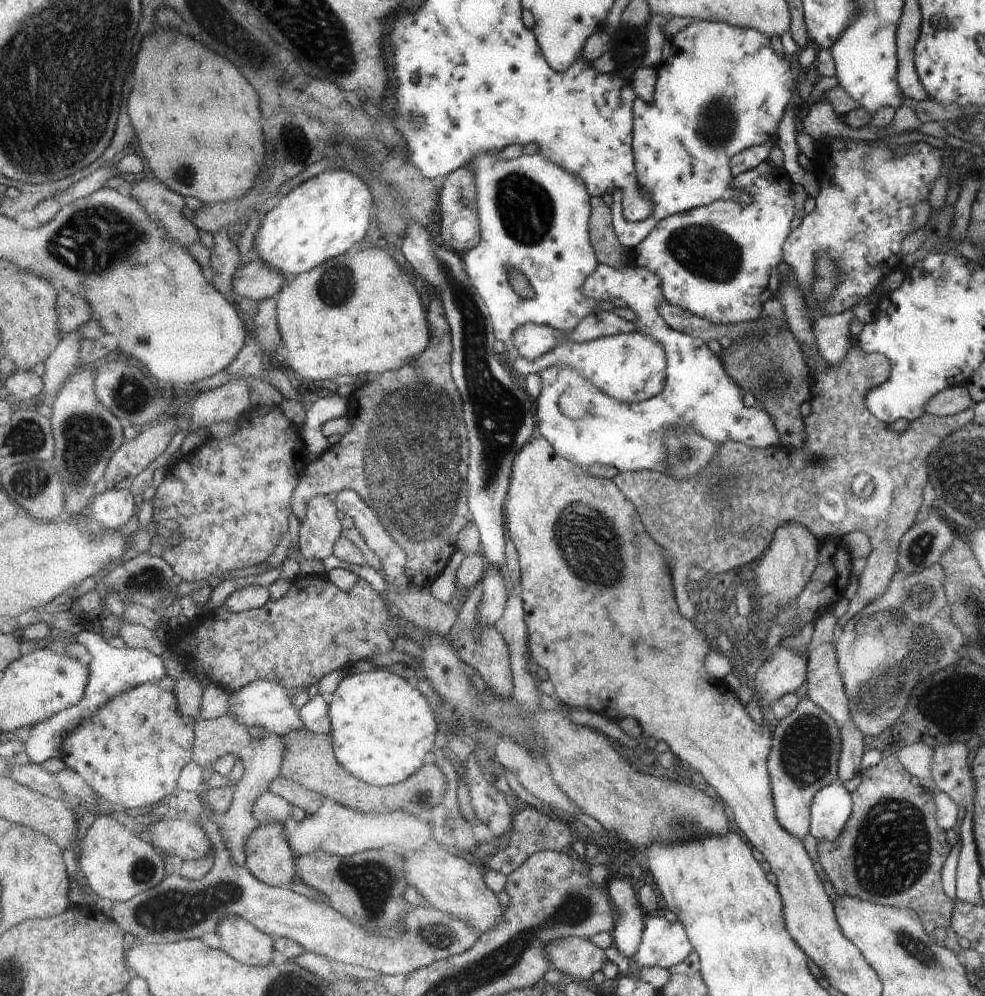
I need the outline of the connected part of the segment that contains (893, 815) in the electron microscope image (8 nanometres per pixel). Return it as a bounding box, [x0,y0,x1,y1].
[817,750,965,959]

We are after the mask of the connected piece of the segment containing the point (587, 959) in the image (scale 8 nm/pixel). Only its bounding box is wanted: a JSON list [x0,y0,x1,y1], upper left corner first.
[545,937,608,980]

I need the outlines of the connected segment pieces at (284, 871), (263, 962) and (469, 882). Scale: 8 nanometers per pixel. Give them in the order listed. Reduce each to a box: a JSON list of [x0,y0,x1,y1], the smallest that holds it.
[[247,823,297,887],[218,917,277,967],[404,845,508,939]]

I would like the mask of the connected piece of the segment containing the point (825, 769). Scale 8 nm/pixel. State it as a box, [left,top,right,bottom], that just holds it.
[767,698,841,840]

